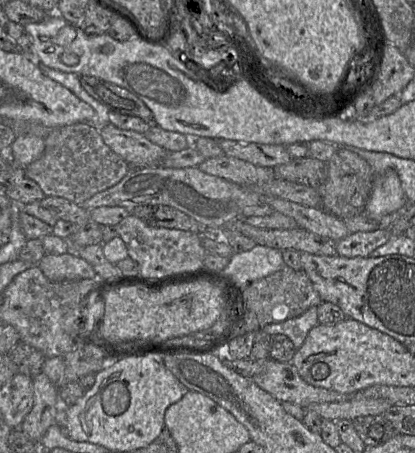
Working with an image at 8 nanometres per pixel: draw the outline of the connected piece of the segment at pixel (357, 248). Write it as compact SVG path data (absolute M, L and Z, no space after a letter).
M390 229L350 233L336 241L336 254L346 258L368 257L375 249L387 243L391 236Z

